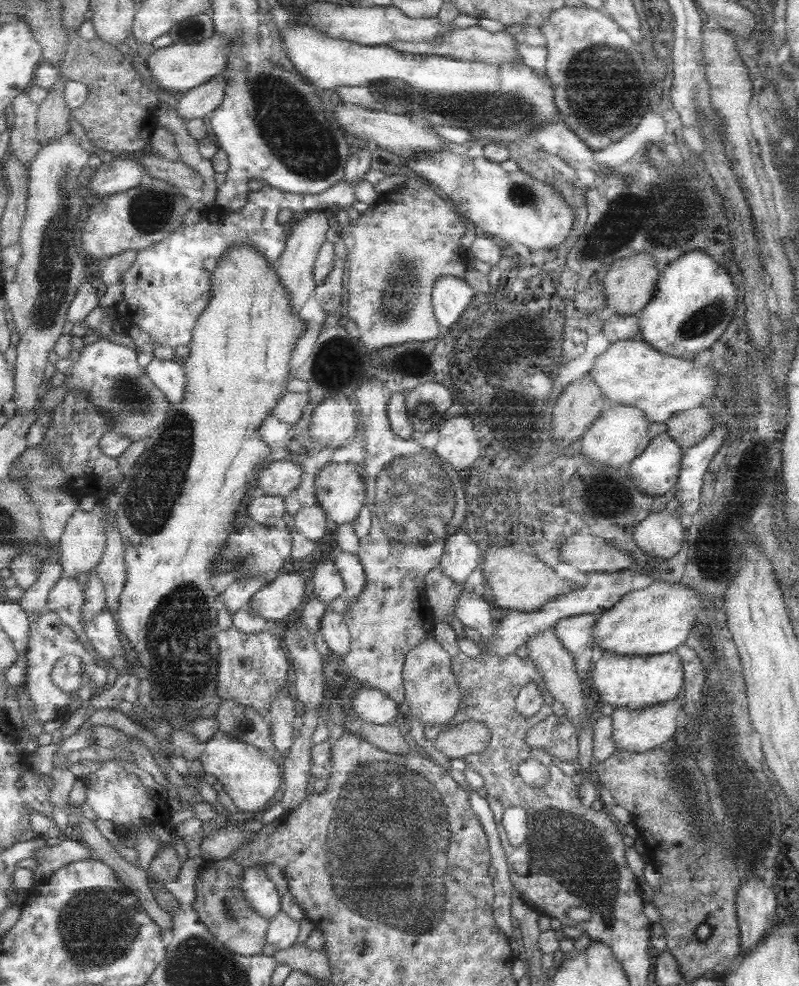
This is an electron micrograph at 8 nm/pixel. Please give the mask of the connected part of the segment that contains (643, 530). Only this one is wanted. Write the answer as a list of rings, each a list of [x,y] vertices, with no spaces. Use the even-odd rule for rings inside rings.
[[[677,512],[668,519],[663,519],[661,513],[650,513],[642,522],[637,522],[633,530],[636,549],[652,556],[657,563],[675,556],[682,546],[684,536],[684,527]]]

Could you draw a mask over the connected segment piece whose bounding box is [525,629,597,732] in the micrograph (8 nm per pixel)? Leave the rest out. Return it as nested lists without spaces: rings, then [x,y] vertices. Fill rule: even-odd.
[[[553,629],[545,630],[528,637],[525,642],[528,658],[533,660],[536,670],[542,676],[546,691],[555,698],[556,701],[562,702],[566,707],[564,719],[570,719],[577,732],[583,727],[588,719],[594,719],[597,713],[587,712],[585,708],[585,698],[582,692],[581,678],[577,675],[572,655],[561,645]]]

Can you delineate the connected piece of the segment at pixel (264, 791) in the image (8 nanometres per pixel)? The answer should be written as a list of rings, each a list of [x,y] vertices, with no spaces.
[[[218,733],[203,745],[203,754],[200,758],[204,767],[203,773],[208,772],[216,777],[236,807],[247,817],[258,817],[267,810],[285,782],[283,768],[280,768],[278,762],[272,762],[272,758],[268,758],[262,751],[257,745],[252,745],[248,741]]]

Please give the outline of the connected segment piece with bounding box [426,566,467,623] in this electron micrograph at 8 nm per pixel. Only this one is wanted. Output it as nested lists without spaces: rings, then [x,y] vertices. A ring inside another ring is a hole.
[[[440,566],[429,572],[427,579],[427,596],[433,606],[433,612],[438,623],[449,623],[448,614],[455,614],[458,600],[462,592],[467,588],[466,585],[458,584],[445,573]]]

